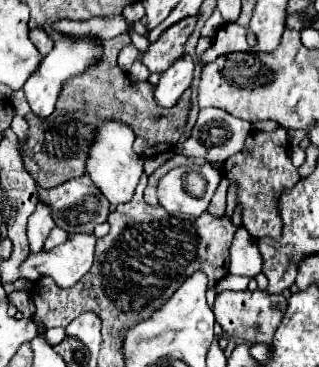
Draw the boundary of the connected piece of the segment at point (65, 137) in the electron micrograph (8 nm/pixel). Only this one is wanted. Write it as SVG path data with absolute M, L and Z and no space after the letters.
M120 34L111 40L101 40L101 44L103 46L101 61L96 66L90 66L84 74L70 78L64 84L64 90L60 92L52 116L40 120L32 112L26 114L28 138L20 142L20 154L24 160L24 168L30 172L30 176L40 188L60 186L86 172L84 160L88 156L94 130L102 120L120 120L132 126L136 134L136 154L140 156L154 156L172 150L182 136L190 106L190 90L186 90L180 102L176 102L176 106L172 108L156 106L152 96L154 88L148 82L130 86L128 76L116 64L120 48L130 44L130 34Z

